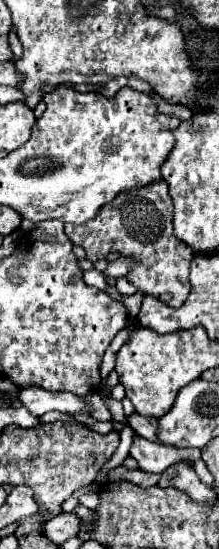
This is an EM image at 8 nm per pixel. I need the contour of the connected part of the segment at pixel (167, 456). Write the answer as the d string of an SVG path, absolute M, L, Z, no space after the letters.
M134 437L134 443L130 447L130 455L138 461L142 471L148 473L162 473L172 463L178 461L196 461L201 458L201 449L164 447L160 443L148 441L144 437Z

